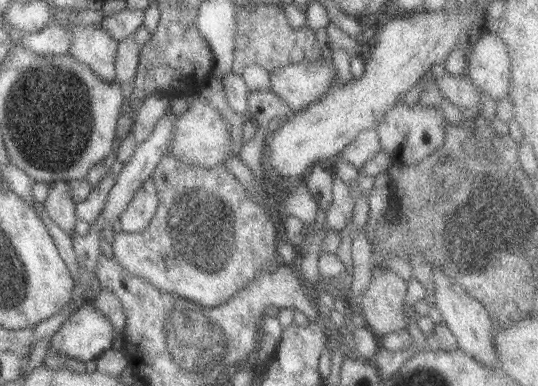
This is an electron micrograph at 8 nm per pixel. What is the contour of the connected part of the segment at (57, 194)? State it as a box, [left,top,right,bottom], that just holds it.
[41,179,76,234]

